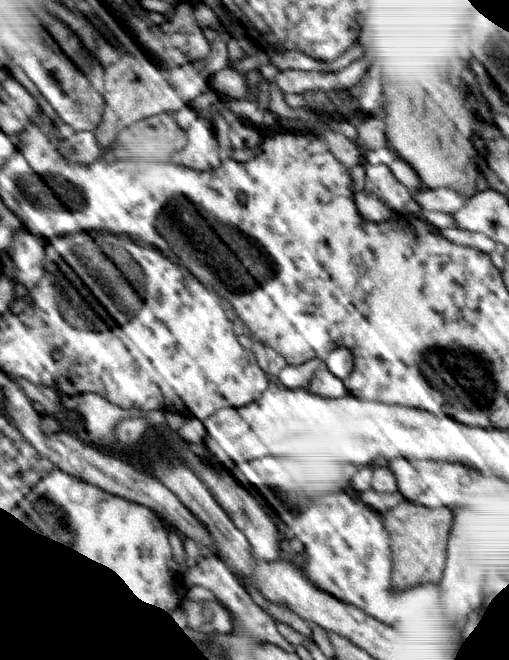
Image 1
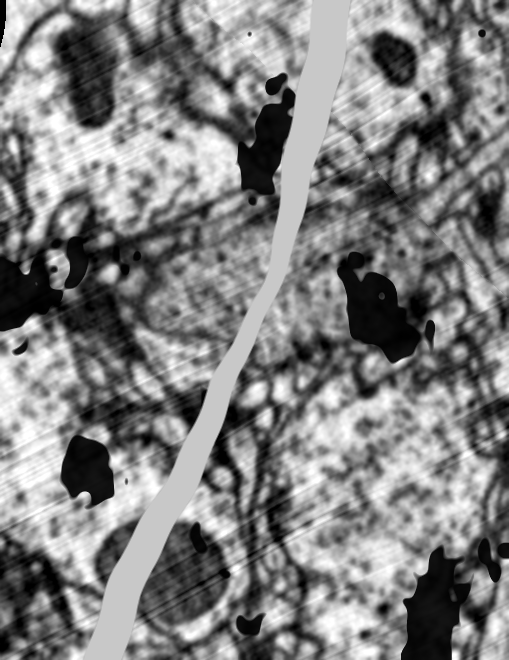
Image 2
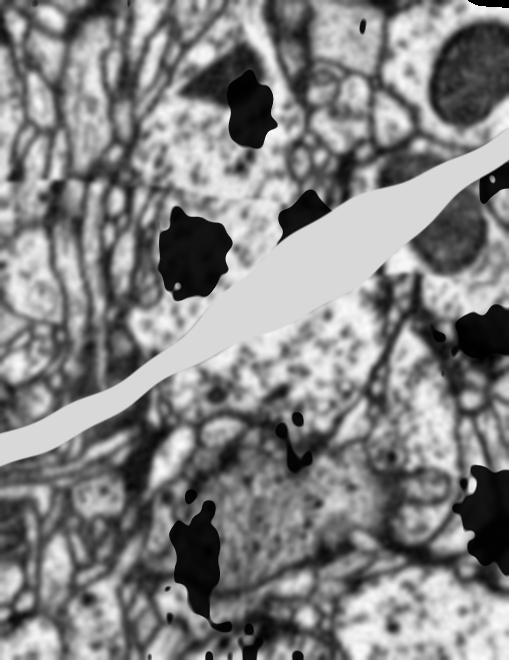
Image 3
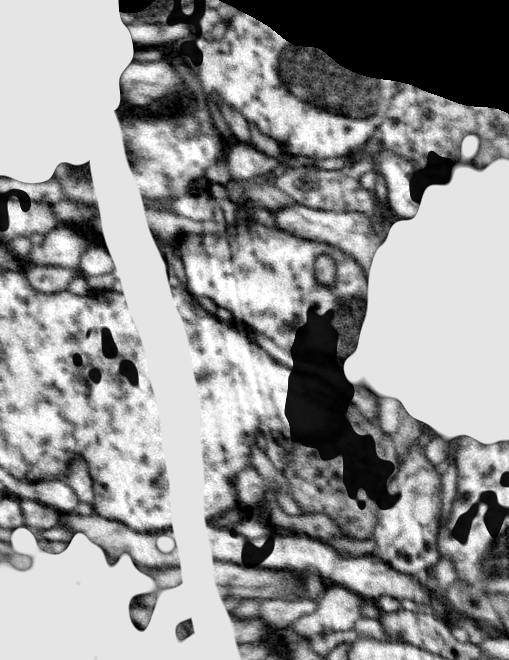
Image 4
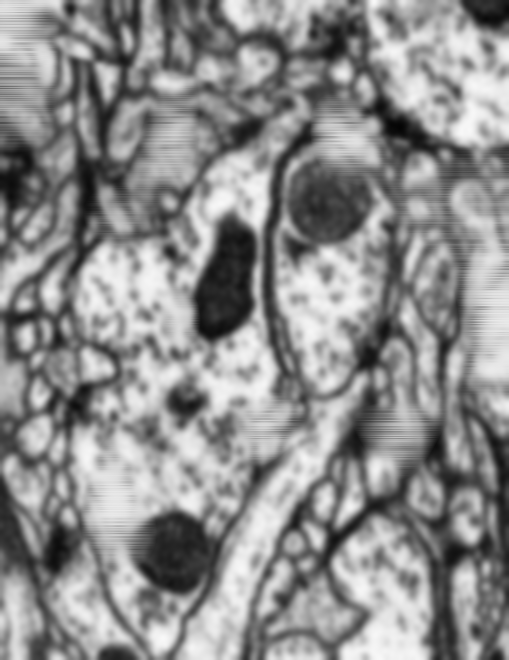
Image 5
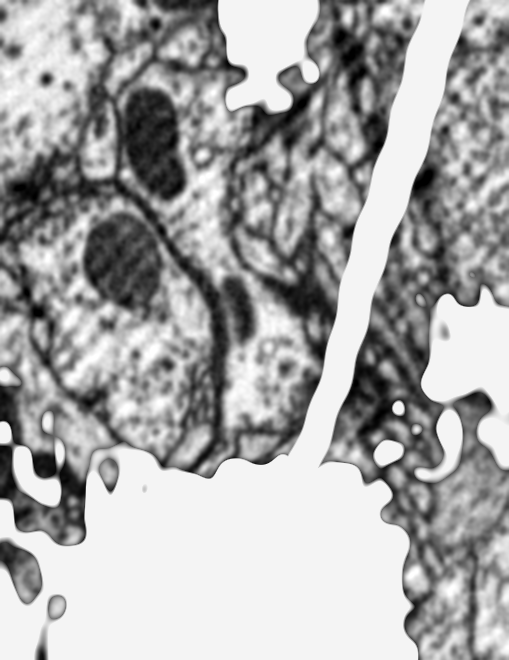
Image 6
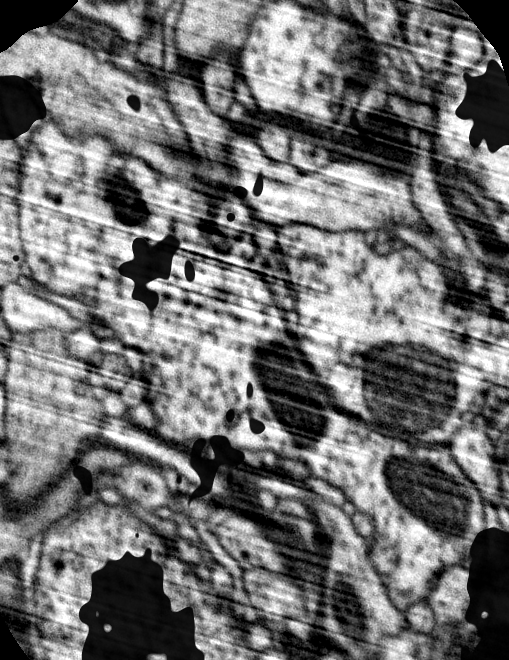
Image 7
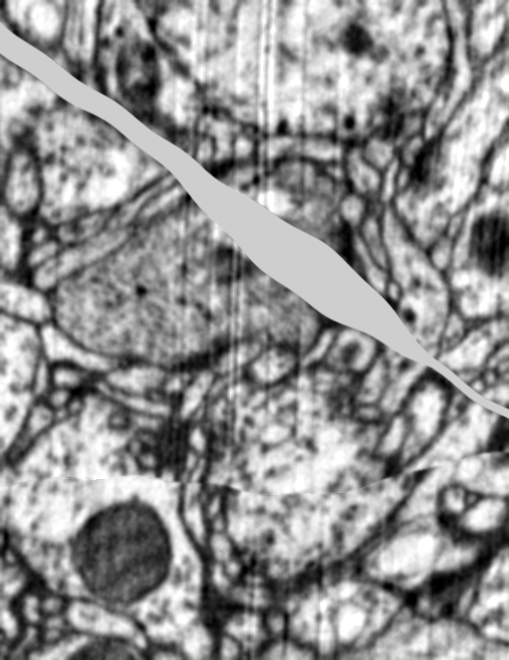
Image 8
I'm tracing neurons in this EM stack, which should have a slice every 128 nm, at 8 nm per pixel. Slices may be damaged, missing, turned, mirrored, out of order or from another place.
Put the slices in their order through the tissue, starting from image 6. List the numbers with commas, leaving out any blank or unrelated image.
6, 7, 1, 5, 4, 3, 2, 8

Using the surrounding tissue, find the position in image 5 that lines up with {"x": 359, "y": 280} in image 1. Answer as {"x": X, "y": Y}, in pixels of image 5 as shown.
{"x": 166, "y": 403}

